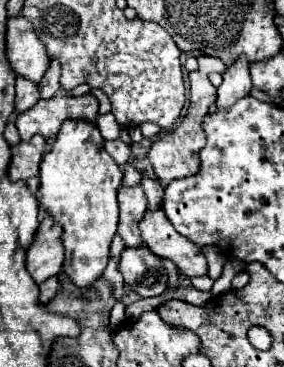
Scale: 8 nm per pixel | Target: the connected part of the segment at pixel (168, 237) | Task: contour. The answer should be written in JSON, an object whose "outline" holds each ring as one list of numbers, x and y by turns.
{"outline":[[163,209,147,211,141,225,143,243,159,257,171,259,179,271,187,277,201,277,207,275,207,259,201,249,179,235,173,225,167,221]]}

